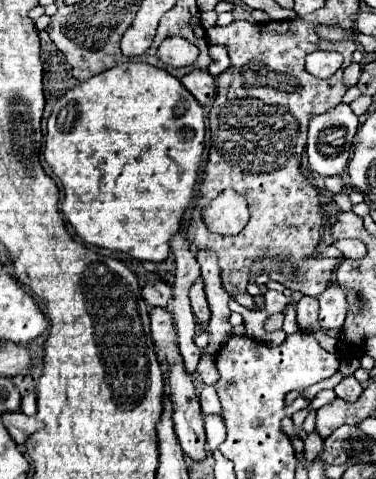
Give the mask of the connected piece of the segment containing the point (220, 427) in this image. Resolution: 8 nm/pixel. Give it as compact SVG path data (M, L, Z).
M205 416L205 430L207 430L207 448L209 452L215 452L217 446L225 438L225 424L221 416Z

